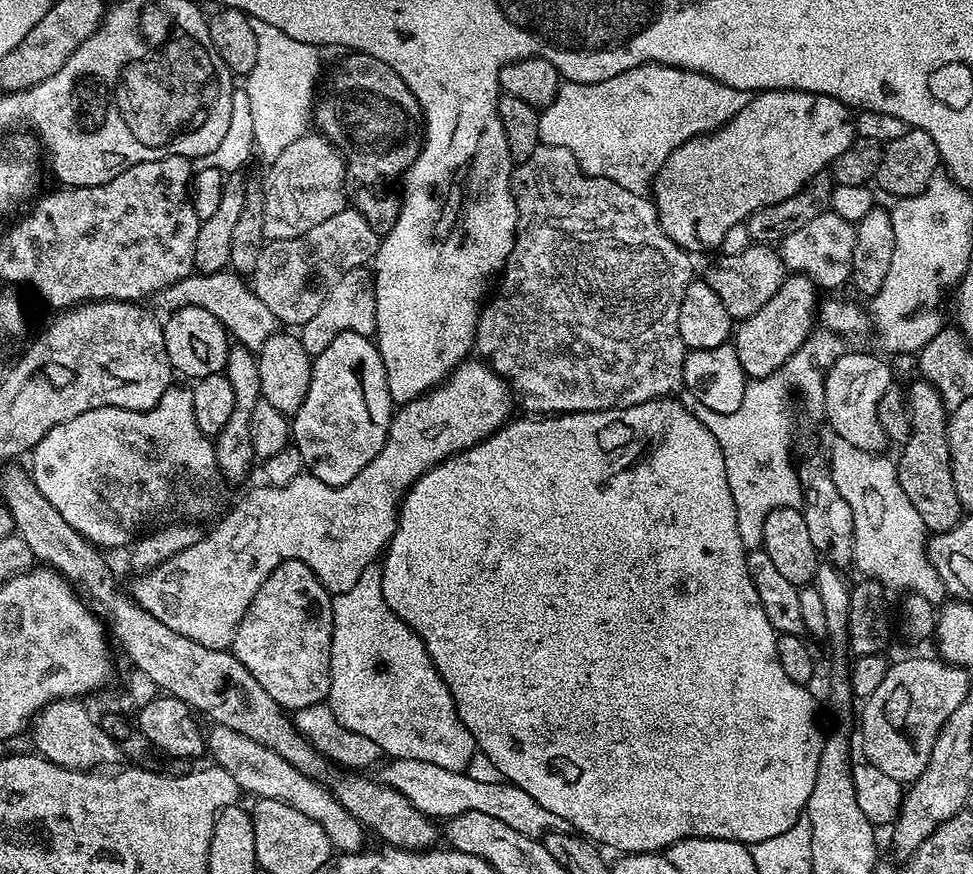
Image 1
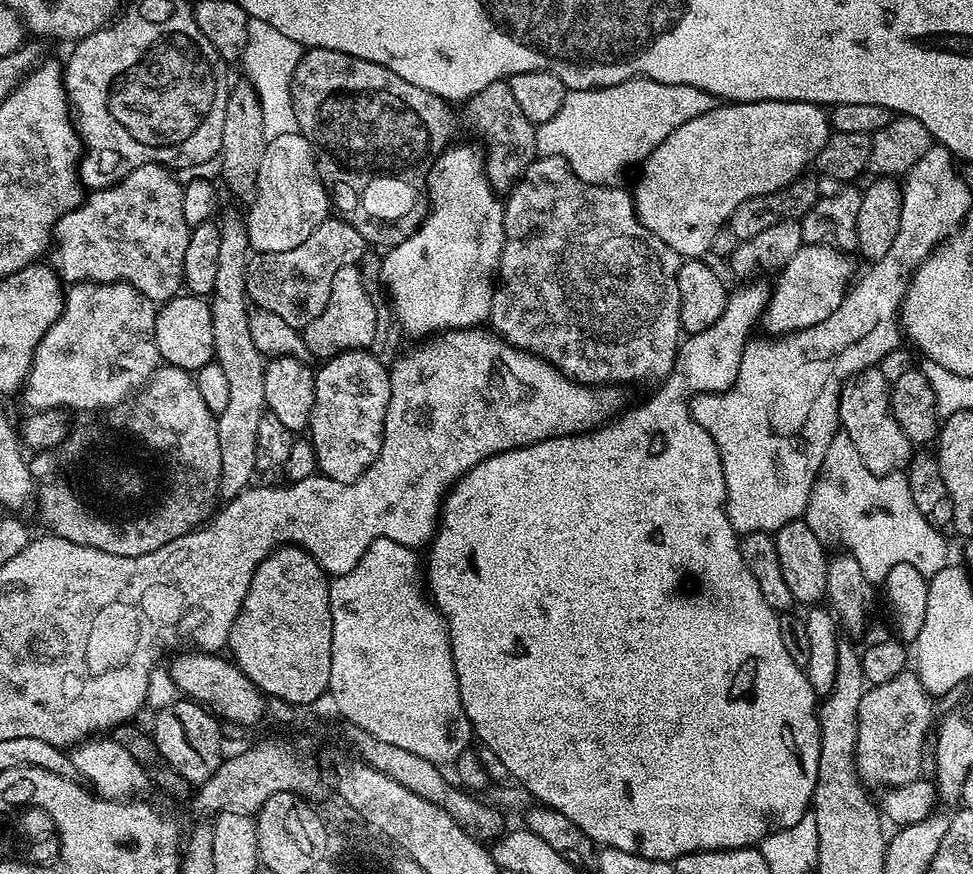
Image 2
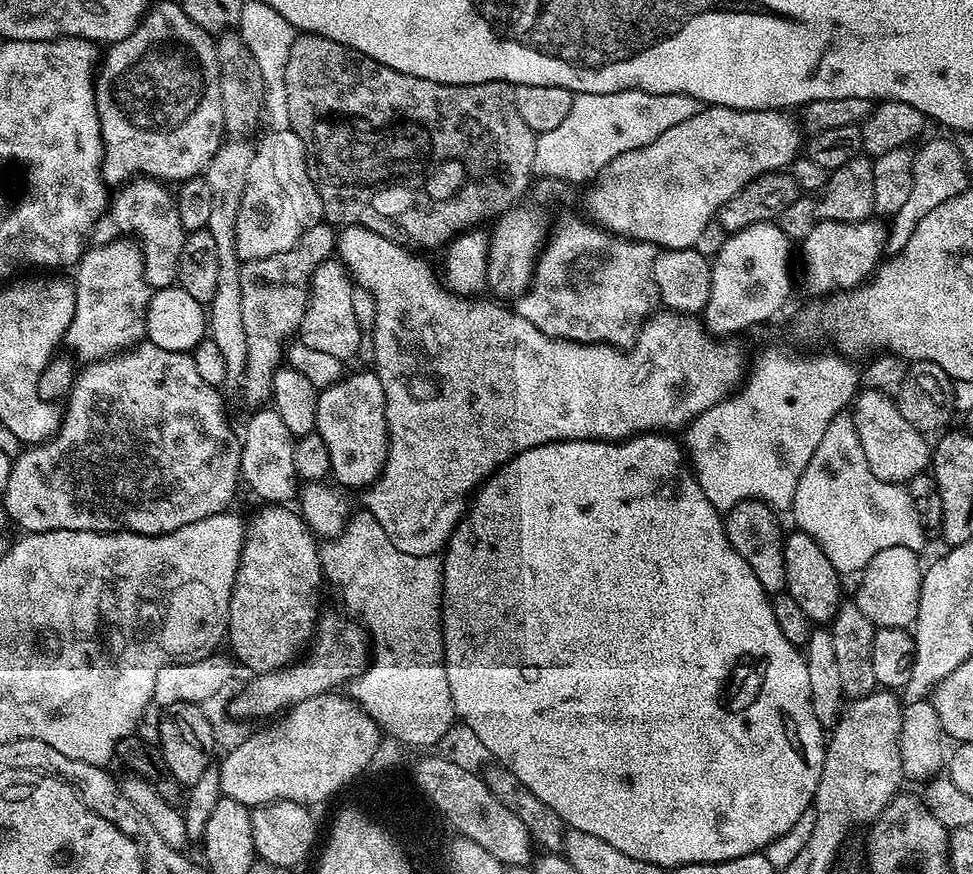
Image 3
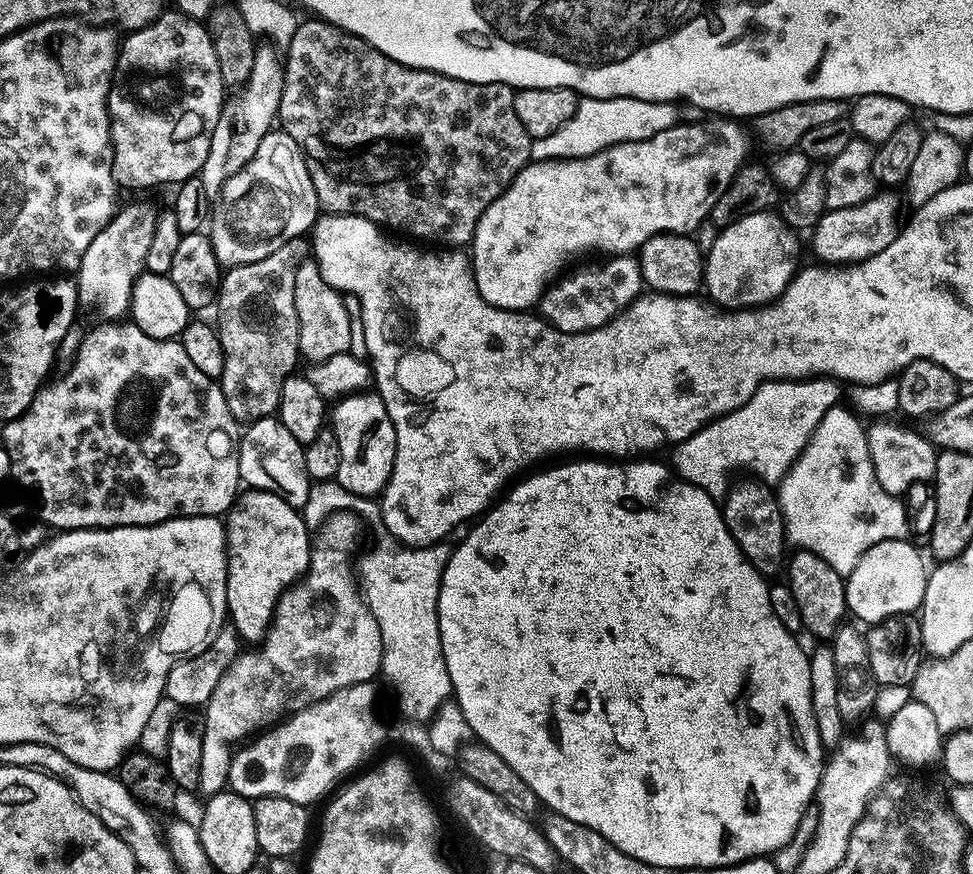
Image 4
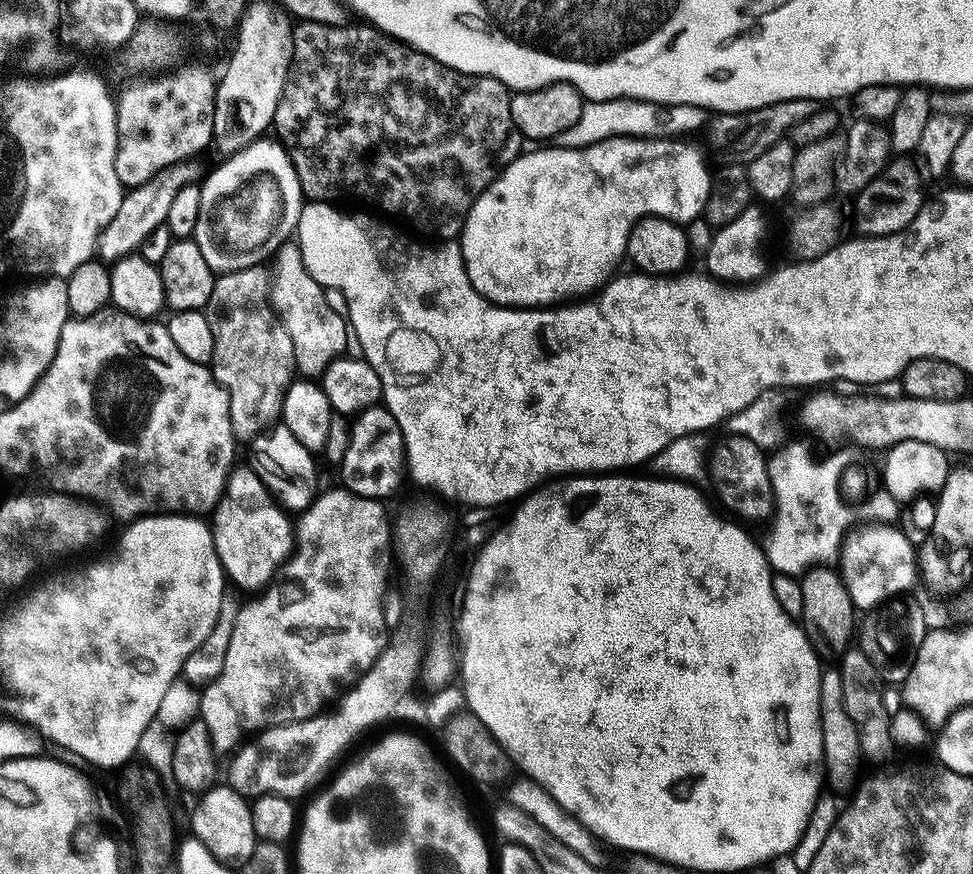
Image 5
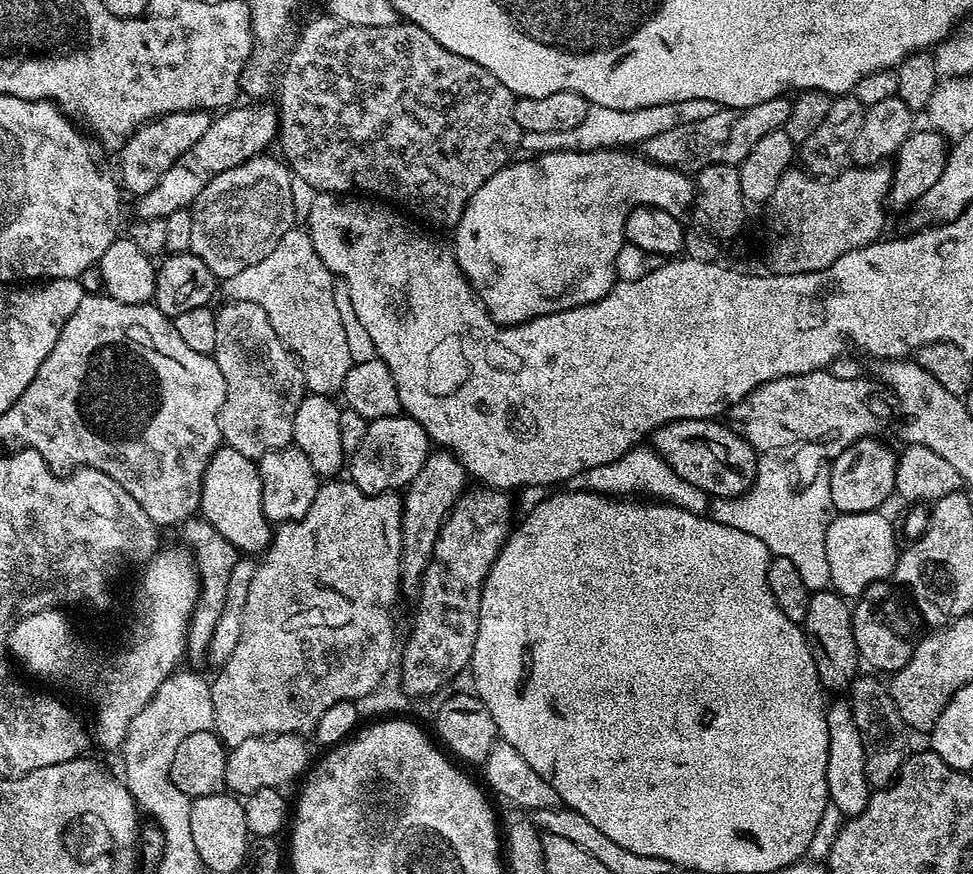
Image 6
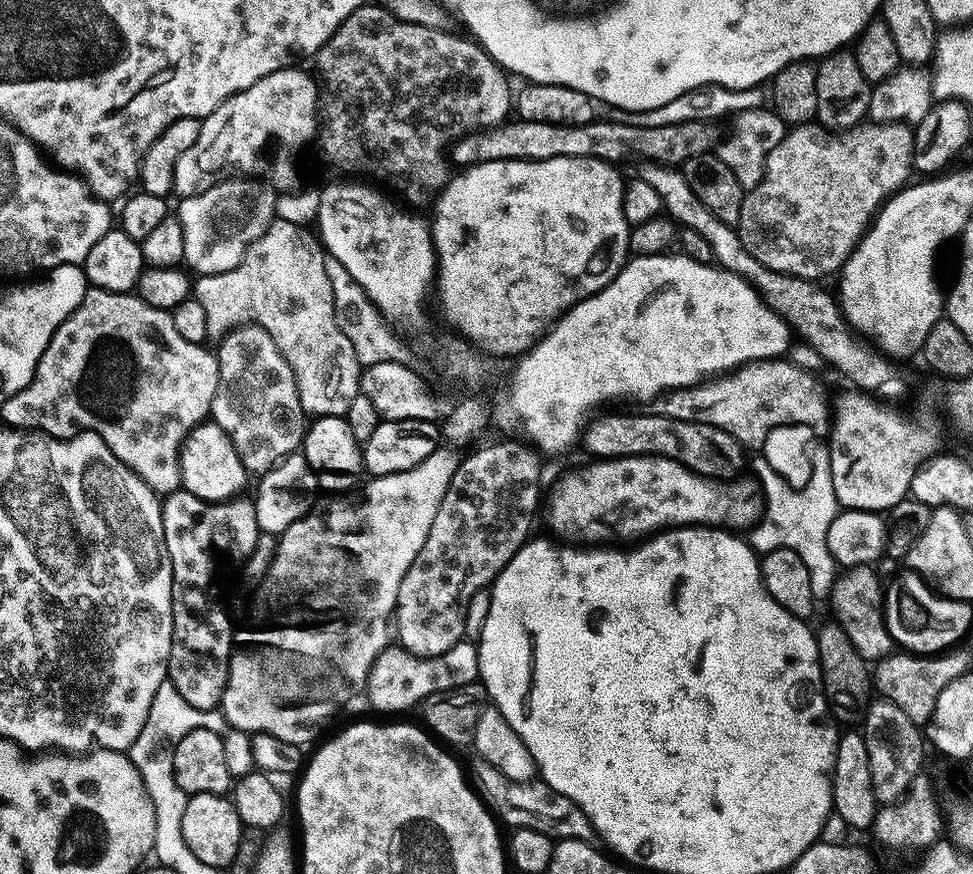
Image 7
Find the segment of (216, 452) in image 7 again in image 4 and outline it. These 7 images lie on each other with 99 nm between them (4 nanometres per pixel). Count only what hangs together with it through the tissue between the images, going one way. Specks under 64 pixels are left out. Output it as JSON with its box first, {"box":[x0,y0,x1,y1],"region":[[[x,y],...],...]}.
{"box":[224,488,310,641],"region":[[[257,488],[241,491],[226,513],[224,542],[228,557],[228,581],[226,582],[227,619],[236,628],[241,641],[256,641],[263,637],[272,620],[276,603],[284,589],[289,588],[308,570],[310,560],[310,528],[304,525],[299,511],[290,507],[278,494],[263,492]]]}

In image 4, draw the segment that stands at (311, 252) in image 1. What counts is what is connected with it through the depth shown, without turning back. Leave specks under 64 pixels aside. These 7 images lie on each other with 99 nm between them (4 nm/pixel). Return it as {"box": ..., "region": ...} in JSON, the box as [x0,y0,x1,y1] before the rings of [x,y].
{"box":[214,239,310,426],"region":[[[307,239],[291,240],[274,254],[262,258],[262,262],[250,262],[237,268],[227,269],[220,281],[220,293],[216,296],[214,327],[222,342],[224,365],[219,378],[220,389],[226,398],[226,406],[230,406],[230,414],[241,425],[247,426],[253,420],[261,420],[273,415],[279,409],[282,386],[288,376],[297,371],[296,360],[300,354],[300,327],[298,326],[298,310],[294,302],[294,278],[297,264],[304,263],[310,252]]]}

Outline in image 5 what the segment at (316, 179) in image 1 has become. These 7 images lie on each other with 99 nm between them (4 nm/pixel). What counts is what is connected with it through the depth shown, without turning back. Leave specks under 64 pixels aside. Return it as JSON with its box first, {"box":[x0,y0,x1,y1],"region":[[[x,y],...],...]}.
{"box":[194,138,306,274],"region":[[[261,138],[247,144],[242,151],[231,153],[209,176],[207,173],[200,184],[202,207],[198,209],[194,239],[198,250],[202,250],[206,262],[217,274],[246,270],[271,261],[280,247],[293,239],[298,226],[298,218],[306,203],[304,188],[298,182],[287,148],[279,139],[268,139]]]}

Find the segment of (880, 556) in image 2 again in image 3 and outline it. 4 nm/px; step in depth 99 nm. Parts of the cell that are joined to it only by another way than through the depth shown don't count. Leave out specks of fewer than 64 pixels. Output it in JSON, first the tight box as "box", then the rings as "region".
{"box":[790,415,926,573],"region":[[[851,415],[836,416],[834,422],[826,426],[826,435],[822,442],[818,442],[818,450],[814,450],[814,454],[818,456],[810,458],[810,466],[806,466],[798,482],[798,490],[794,490],[790,515],[796,519],[795,527],[799,531],[810,534],[810,538],[822,546],[822,554],[830,558],[836,572],[863,573],[870,558],[874,558],[874,554],[882,554],[882,550],[890,550],[890,546],[906,546],[911,552],[923,553],[926,529],[918,518],[912,493],[903,484],[891,484],[874,478],[874,470],[870,470],[870,462],[866,462],[866,454],[862,450],[862,442],[858,442],[858,430]]]}

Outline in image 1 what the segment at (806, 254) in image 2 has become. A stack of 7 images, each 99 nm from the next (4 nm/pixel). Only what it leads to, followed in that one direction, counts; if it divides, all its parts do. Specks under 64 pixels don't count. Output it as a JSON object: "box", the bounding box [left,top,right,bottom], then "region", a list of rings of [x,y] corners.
{"box":[732,273,820,379],"region":[[[791,273],[761,310],[737,325],[732,345],[749,379],[768,377],[776,372],[805,343],[816,324],[820,302],[817,295],[818,289],[812,280],[800,273]]]}

